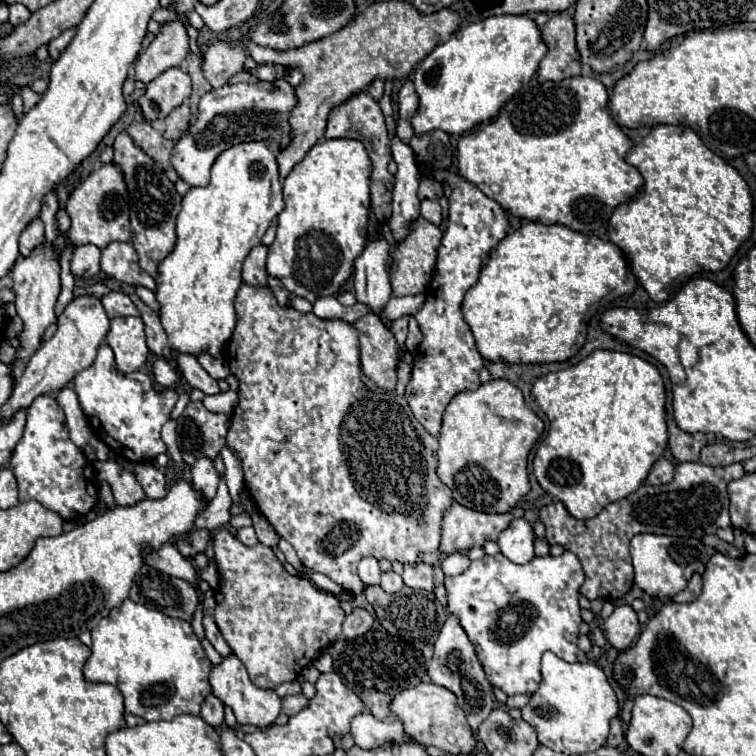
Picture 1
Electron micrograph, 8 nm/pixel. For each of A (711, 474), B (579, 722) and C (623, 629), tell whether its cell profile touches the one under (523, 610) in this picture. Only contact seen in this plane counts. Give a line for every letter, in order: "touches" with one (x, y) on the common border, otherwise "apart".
A: touches (581, 565)
B: touches (561, 659)
C: apart

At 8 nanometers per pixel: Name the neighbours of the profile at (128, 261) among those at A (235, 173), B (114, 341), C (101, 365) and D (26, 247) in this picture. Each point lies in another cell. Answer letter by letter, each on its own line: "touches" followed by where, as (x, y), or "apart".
A: touches (157, 284)
B: apart
C: apart
D: apart

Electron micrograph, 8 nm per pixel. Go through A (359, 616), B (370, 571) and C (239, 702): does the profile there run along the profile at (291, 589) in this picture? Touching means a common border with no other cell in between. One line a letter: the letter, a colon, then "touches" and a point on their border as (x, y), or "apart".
A: touches (341, 625)
B: apart
C: touches (248, 674)

